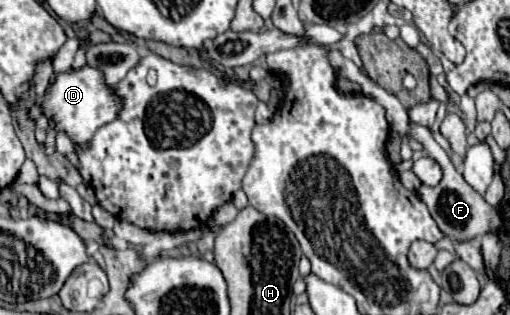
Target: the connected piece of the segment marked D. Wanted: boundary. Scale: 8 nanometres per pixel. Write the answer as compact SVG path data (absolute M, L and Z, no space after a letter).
M83 65L81 69L67 69L63 73L57 73L55 81L47 85L43 103L35 103L29 111L29 117L31 121L37 121L41 115L45 115L47 121L55 123L57 133L69 135L75 147L87 149L91 145L95 131L105 123L115 121L121 109L123 109L123 99L117 95L117 91L111 85L105 83L103 73L97 67Z

